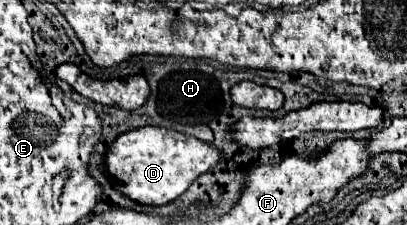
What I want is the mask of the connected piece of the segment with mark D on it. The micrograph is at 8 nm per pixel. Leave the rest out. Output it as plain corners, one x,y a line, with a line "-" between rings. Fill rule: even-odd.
144,126
116,138
106,154
106,170
124,196
140,204
160,206
186,192
200,174
218,164
218,158
222,158
222,154
208,142
198,142
198,138
162,126

